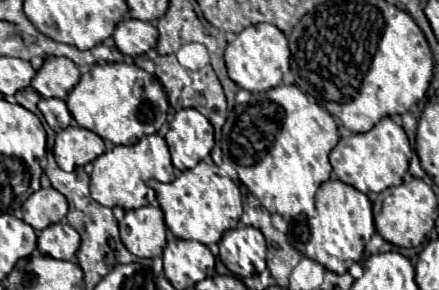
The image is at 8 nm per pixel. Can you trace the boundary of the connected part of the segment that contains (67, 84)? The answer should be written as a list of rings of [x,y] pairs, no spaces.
[[[49,56],[45,58],[43,66],[37,70],[31,86],[43,96],[43,98],[61,98],[65,100],[71,88],[79,82],[79,68],[69,58],[57,58]]]

